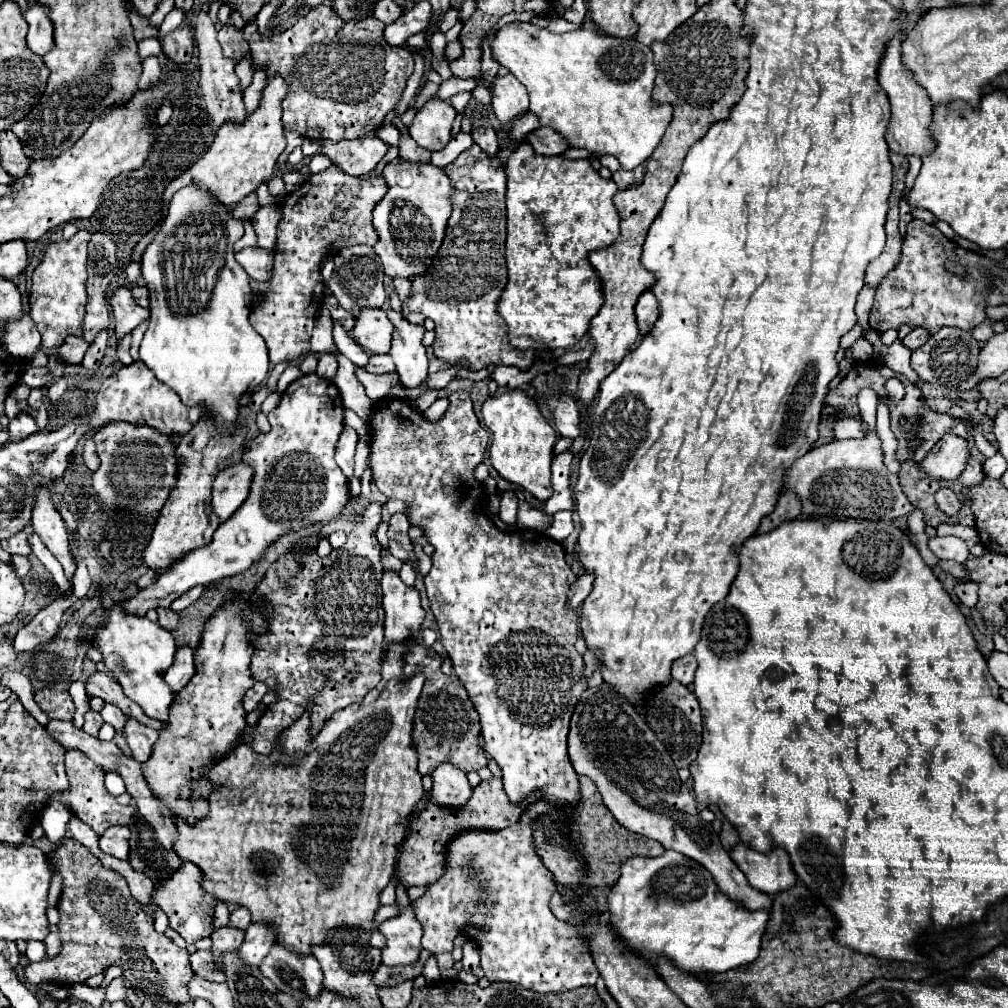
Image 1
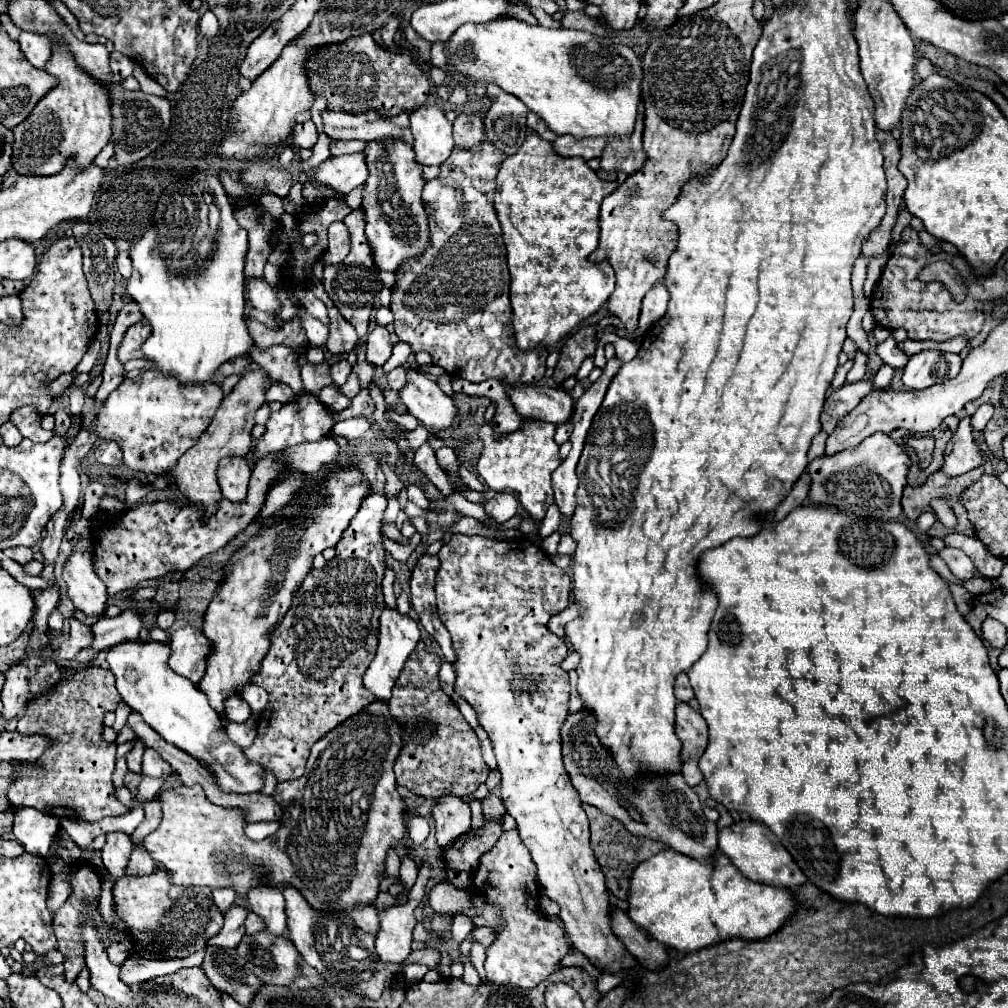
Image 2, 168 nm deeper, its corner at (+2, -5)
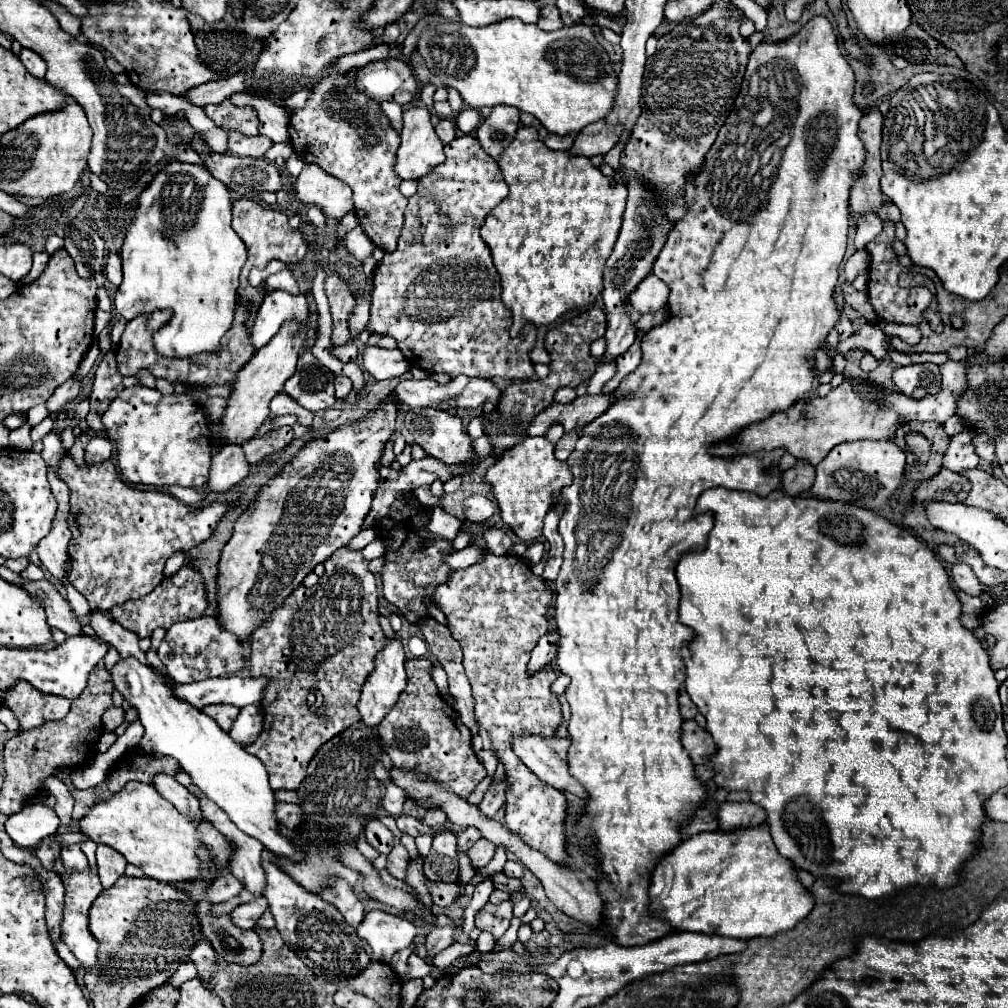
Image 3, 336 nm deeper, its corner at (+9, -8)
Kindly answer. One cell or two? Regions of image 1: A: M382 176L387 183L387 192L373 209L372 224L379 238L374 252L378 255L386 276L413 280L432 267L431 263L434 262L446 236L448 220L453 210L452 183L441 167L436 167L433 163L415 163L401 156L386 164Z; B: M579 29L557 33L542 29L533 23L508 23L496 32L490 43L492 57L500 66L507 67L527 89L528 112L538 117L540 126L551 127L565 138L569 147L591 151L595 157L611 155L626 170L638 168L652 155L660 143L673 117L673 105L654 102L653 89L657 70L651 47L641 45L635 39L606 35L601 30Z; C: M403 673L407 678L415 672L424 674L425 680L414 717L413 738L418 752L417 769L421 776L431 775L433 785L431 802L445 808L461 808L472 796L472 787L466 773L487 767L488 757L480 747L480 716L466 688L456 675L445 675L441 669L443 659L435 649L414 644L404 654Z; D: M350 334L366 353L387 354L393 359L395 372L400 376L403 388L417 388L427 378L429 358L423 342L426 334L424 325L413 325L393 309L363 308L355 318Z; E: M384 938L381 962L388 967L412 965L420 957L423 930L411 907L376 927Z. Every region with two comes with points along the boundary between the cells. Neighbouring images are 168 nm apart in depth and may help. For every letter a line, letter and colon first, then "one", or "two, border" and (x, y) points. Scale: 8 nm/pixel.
A: one
B: one
C: two, border (465, 773), (455, 764), (444, 761), (431, 774)
D: two, border (387, 311), (386, 316), (392, 326), (390, 346), (387, 354)
E: one

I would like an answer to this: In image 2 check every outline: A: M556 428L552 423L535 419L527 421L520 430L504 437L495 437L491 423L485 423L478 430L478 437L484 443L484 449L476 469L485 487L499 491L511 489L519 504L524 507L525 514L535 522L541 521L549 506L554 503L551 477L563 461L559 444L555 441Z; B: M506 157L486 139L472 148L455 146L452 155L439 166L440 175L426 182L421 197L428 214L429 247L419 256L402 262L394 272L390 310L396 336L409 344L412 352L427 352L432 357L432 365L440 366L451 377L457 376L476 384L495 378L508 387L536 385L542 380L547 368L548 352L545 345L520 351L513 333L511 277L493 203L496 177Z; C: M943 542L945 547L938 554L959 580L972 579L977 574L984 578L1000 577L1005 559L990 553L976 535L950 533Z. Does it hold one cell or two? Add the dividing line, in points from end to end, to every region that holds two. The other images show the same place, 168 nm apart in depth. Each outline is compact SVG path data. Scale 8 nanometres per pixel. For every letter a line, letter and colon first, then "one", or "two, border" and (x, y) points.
A: one
B: one
C: two, border (945, 547), (959, 548), (971, 560), (978, 573)

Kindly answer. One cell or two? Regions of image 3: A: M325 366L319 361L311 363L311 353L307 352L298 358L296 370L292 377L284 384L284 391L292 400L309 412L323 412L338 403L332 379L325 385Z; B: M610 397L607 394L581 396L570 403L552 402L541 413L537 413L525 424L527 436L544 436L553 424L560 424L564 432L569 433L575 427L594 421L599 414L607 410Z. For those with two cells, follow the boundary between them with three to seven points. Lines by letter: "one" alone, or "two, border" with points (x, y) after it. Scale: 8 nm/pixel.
A: one
B: one

